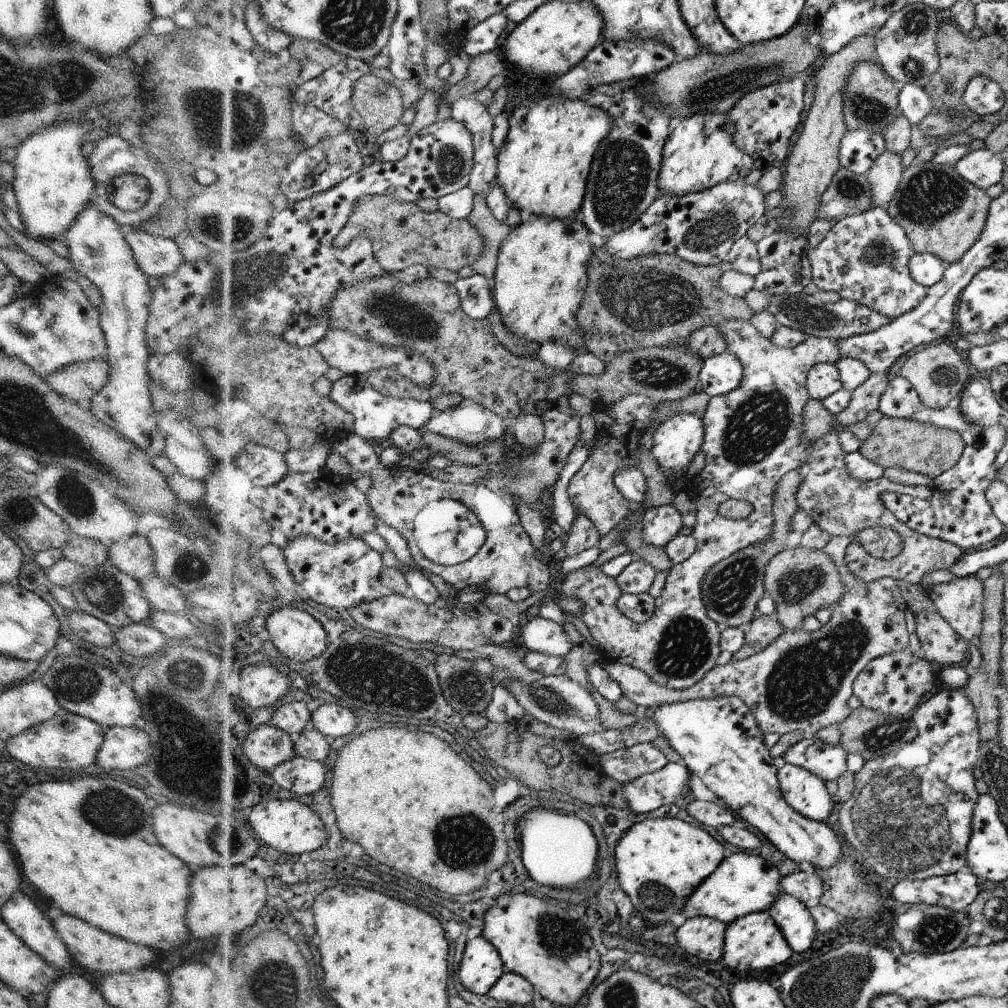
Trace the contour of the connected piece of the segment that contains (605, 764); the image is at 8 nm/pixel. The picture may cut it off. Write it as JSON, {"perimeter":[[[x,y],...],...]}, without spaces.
{"perimeter":[[[638,743],[630,748],[604,753],[598,758],[604,772],[620,784],[632,782],[634,778],[660,770],[668,764],[666,756],[652,743]]]}

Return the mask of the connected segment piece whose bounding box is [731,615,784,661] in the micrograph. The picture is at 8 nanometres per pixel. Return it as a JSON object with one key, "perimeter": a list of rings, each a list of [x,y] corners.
{"perimeter":[[[768,615],[752,619],[743,629],[745,631],[745,646],[740,651],[733,653],[731,660],[744,660],[754,654],[760,654],[784,631],[776,617]]]}

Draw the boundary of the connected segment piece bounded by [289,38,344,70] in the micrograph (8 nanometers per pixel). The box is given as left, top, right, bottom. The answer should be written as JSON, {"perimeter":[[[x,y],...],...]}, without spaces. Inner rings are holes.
{"perimeter":[[[301,38],[295,39],[289,52],[292,56],[298,58],[302,65],[307,62],[317,62],[323,64],[326,70],[338,66],[344,58],[336,50],[322,44],[322,42],[310,42]]]}

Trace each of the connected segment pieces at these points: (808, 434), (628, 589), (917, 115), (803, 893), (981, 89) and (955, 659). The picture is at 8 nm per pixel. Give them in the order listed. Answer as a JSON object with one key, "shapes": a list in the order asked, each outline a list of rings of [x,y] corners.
{"shapes":[[[[809,398],[802,412],[802,438],[815,442],[838,424],[837,417],[817,398]]],[[[635,559],[615,578],[622,593],[648,593],[654,582],[656,570],[643,559]]],[[[912,83],[901,85],[899,108],[911,124],[919,125],[928,114],[934,112],[934,106],[930,102],[932,100],[924,87]]],[[[796,871],[786,875],[781,882],[784,893],[795,896],[807,906],[817,904],[823,890],[823,882],[818,874]]],[[[974,76],[962,96],[964,104],[978,116],[991,115],[1004,108],[1006,104],[1006,92],[1001,86],[986,78],[986,76]]],[[[922,610],[915,615],[921,652],[926,660],[940,667],[960,664],[968,654],[968,642],[959,636],[944,617],[934,610]]]]}

